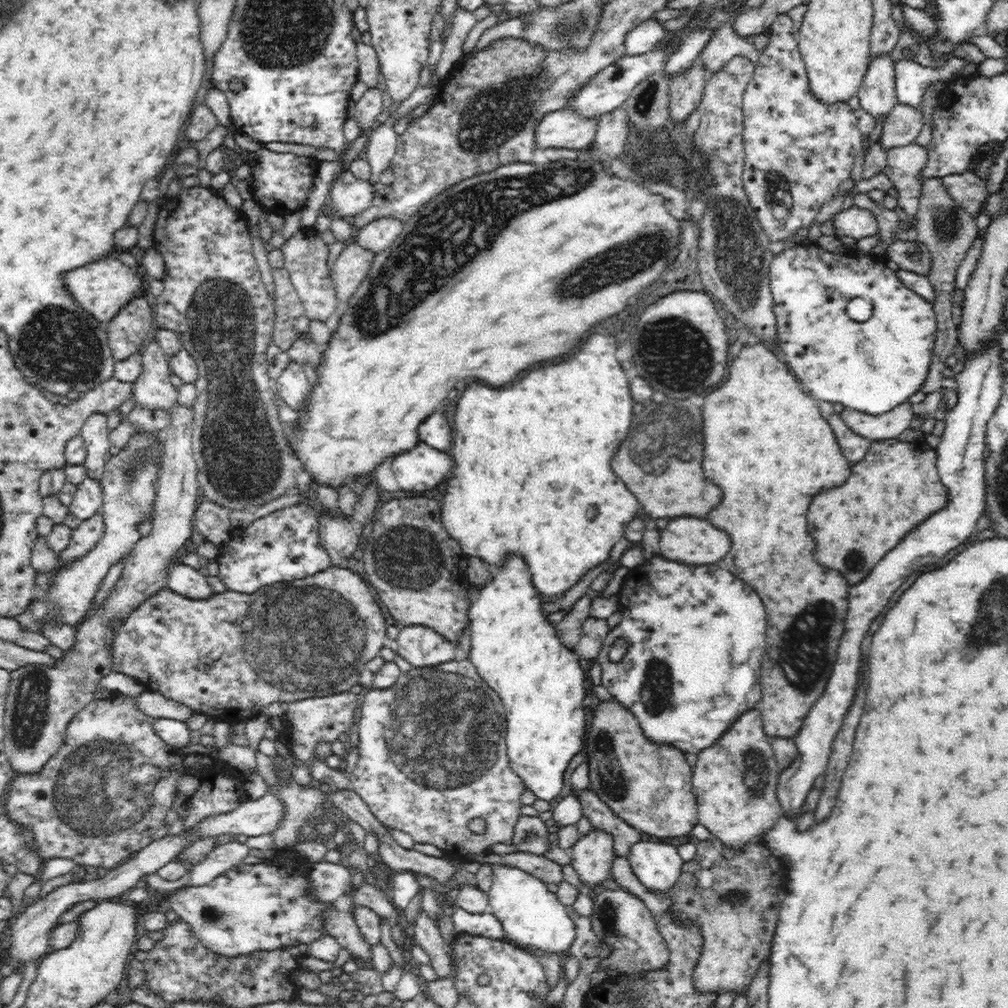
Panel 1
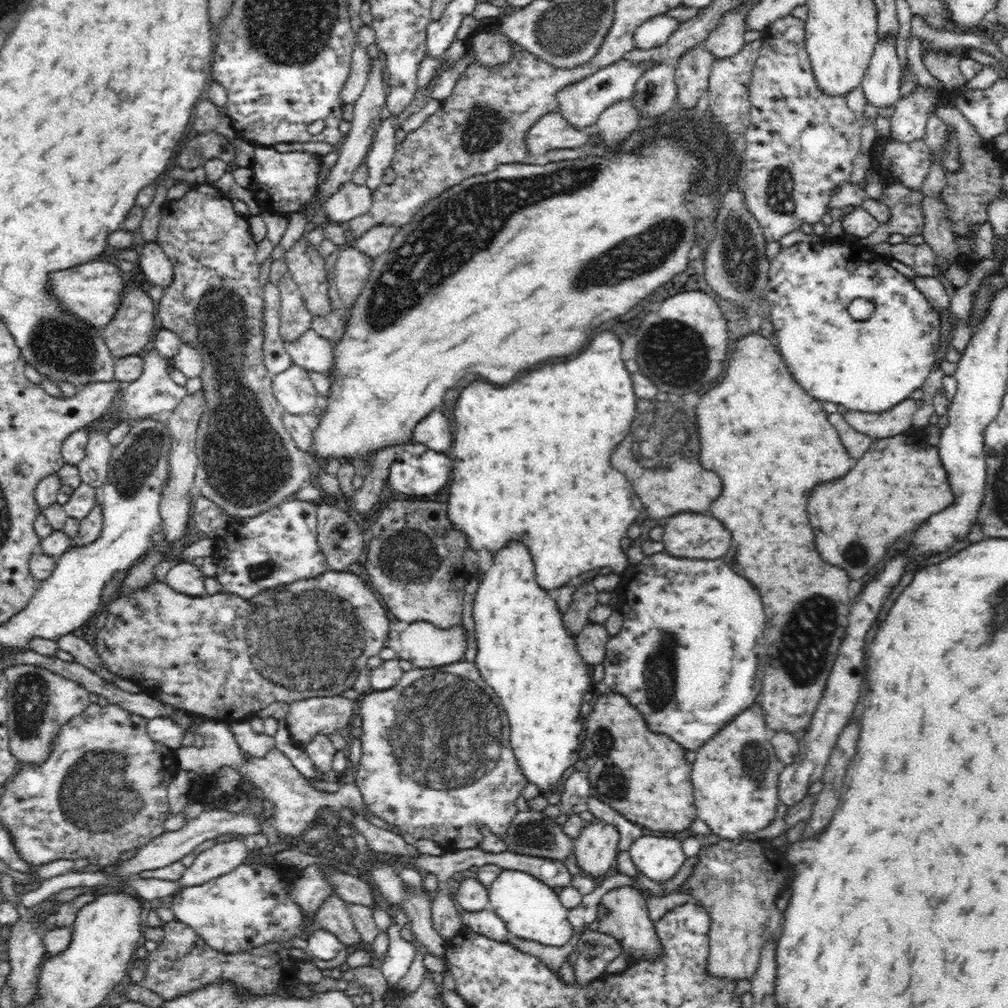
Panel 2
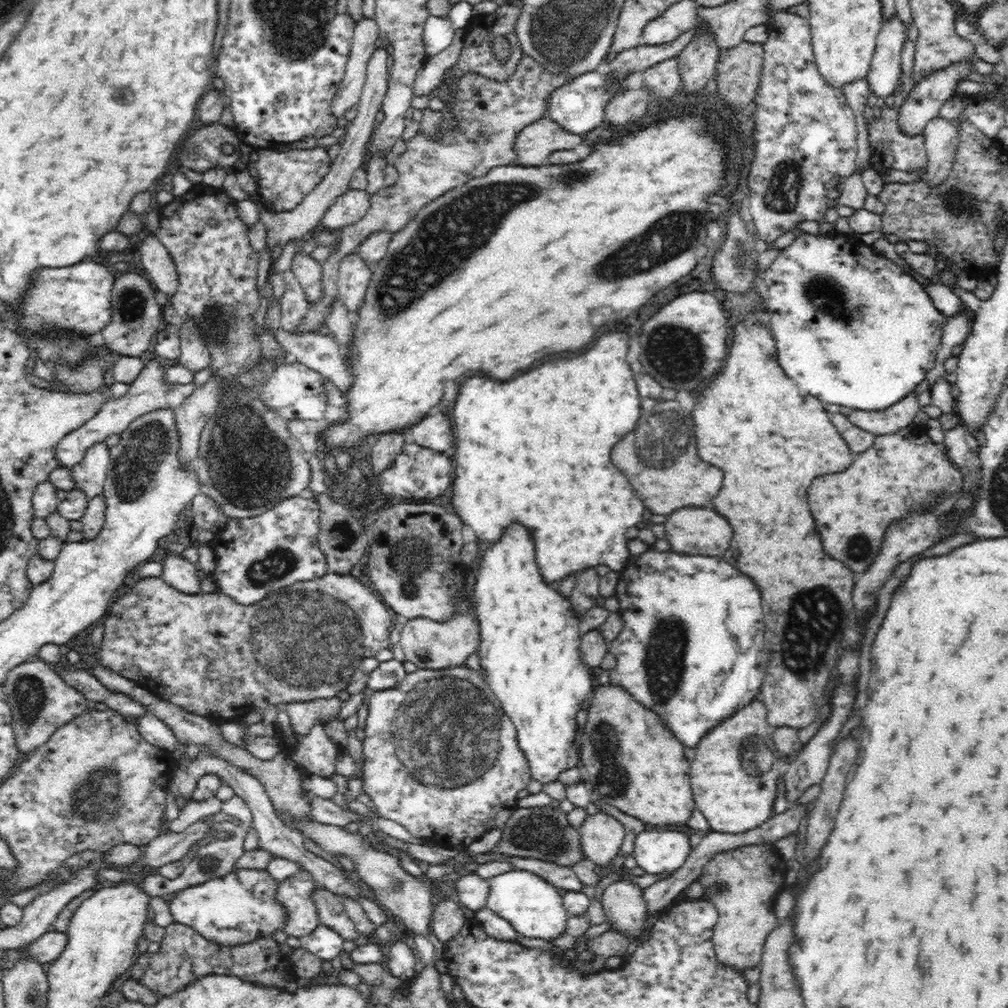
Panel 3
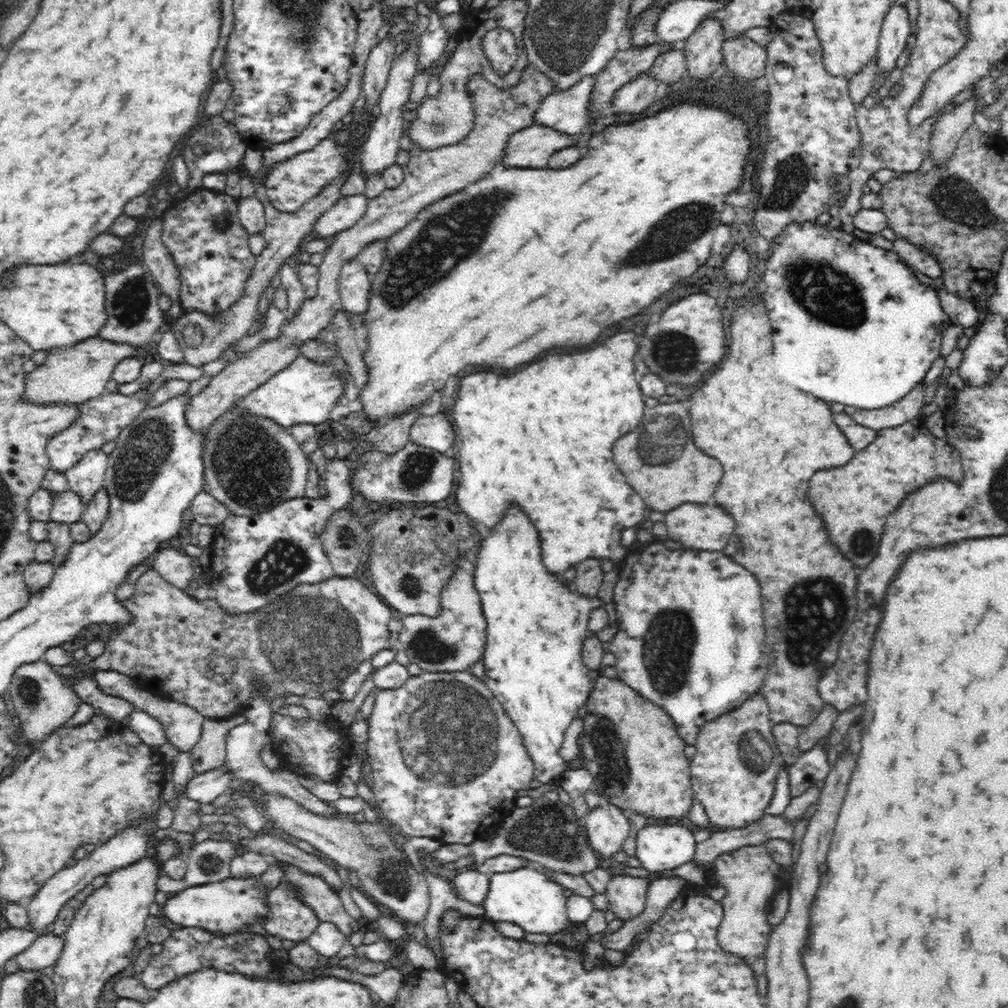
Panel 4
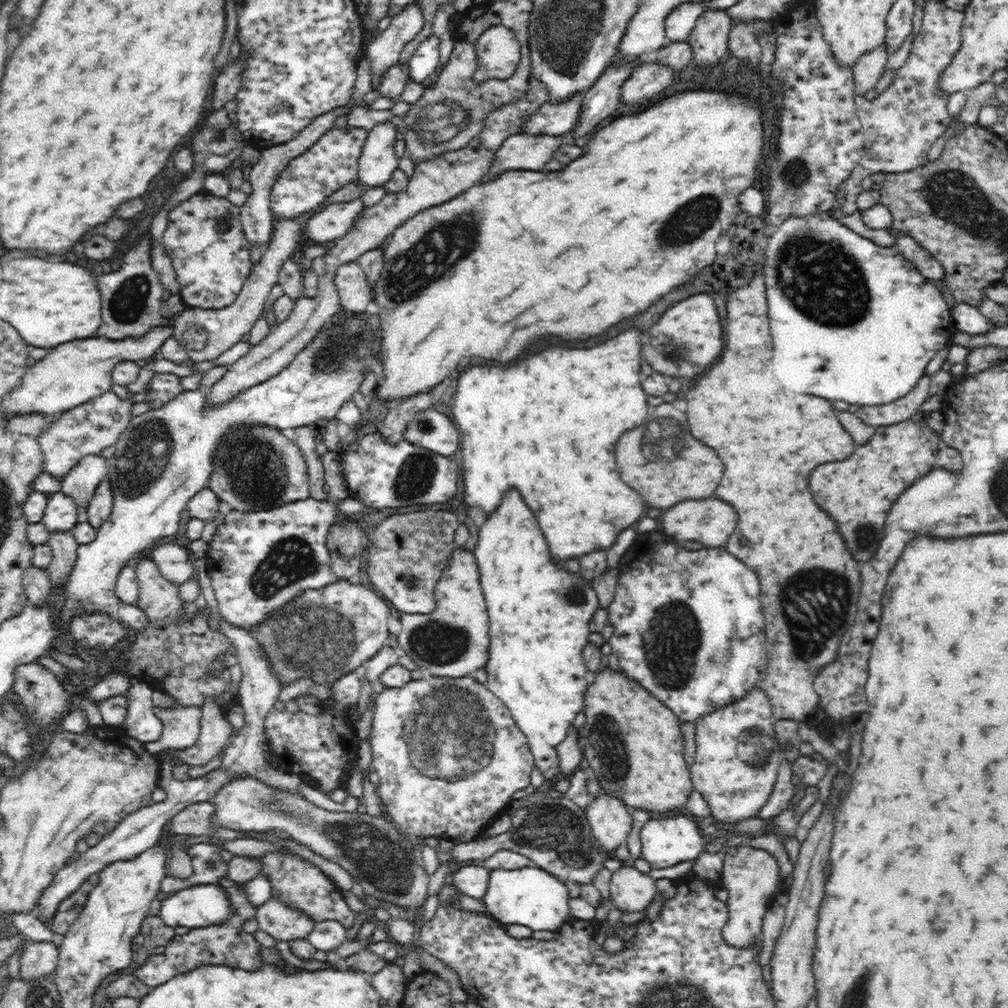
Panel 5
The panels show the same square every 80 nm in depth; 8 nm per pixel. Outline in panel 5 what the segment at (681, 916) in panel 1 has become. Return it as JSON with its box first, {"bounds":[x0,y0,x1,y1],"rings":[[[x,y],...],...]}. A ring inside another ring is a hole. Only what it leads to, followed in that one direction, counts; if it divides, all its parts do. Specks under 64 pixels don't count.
{"bounds":[720,844,782,948],"rings":[[[741,844],[731,853],[725,854],[721,878],[723,881],[720,884],[723,884],[722,887],[728,891],[728,899],[725,903],[730,913],[728,921],[722,927],[722,938],[726,944],[736,948],[748,948],[754,942],[760,943],[762,922],[769,910],[770,898],[778,892],[778,884],[782,881],[778,874],[776,859],[766,850]]]}

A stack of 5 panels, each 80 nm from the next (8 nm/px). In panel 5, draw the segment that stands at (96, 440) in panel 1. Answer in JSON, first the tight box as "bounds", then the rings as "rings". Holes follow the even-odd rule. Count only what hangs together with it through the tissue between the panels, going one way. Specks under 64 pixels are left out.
{"bounds":[61,455,108,523],"rings":[[[101,455],[84,456],[61,480],[62,493],[72,497],[78,507],[78,523],[87,522],[87,506],[98,484],[106,479],[108,460]]]}

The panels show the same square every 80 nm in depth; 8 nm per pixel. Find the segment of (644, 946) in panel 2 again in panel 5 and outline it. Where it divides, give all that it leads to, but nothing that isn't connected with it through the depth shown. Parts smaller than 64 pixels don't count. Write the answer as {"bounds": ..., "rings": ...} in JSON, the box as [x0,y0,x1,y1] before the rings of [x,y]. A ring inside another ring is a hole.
{"bounds":[609,863,656,913],"rings":[[[622,863],[620,868],[612,873],[609,887],[611,902],[622,913],[644,911],[656,892],[655,880],[648,874],[636,870],[630,863]]]}

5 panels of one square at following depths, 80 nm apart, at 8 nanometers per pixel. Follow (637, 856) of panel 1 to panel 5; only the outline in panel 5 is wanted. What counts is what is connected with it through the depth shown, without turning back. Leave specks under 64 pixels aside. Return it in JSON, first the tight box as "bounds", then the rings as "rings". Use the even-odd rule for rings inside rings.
{"bounds":[640,816,704,868],"rings":[[[688,816],[673,818],[650,819],[641,828],[640,839],[642,842],[641,858],[650,864],[651,868],[668,868],[676,866],[686,860],[695,860],[698,854],[704,852],[704,836],[696,825],[697,819]]]}

